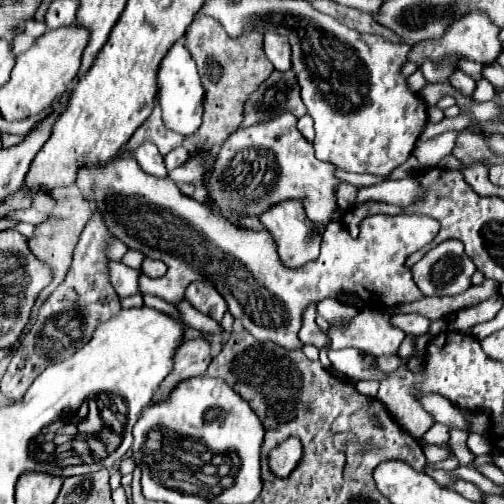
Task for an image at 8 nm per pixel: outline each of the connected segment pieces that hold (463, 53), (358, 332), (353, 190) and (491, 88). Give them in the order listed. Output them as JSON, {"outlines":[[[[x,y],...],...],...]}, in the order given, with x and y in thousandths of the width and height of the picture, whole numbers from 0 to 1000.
{"outlines":[[[[931,22],[923,26],[919,34],[907,34],[887,58],[883,58],[883,69],[875,77],[847,77],[847,81],[831,81],[823,85],[815,97],[812,97],[812,113],[808,121],[823,125],[827,133],[839,129],[843,117],[851,121],[875,121],[879,113],[915,113],[915,117],[935,117],[935,121],[950,121],[958,129],[970,129],[978,125],[990,105],[994,105],[994,81],[986,77],[990,69],[990,54],[978,50],[978,42],[970,38],[966,26],[958,22]]],[[[720,613],[692,645],[688,653],[669,661],[669,673],[657,673],[657,692],[681,692],[681,688],[704,688],[728,704],[788,704],[788,692],[806,663],[794,653],[772,645],[772,621],[764,613]]],[[[677,363],[669,371],[669,407],[673,407],[673,415],[688,419],[704,403],[704,387],[708,387],[708,371]]],[[[950,157],[938,183],[938,196],[942,200],[974,200],[978,192],[982,192],[982,169],[962,157]]]]}

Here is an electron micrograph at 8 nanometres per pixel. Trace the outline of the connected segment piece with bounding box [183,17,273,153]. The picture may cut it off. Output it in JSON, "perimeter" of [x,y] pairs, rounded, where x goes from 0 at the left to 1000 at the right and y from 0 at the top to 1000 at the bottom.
{"perimeter":[[[391,34],[367,62],[367,93],[391,125],[399,165],[407,169],[407,224],[395,260],[363,280],[363,292],[375,304],[427,296],[446,284],[446,276],[470,260],[482,240],[482,212],[494,196],[494,185],[518,169],[542,145],[542,129],[522,105],[522,69],[518,65],[482,65],[478,73],[454,73],[438,58],[435,42],[423,34]]]}

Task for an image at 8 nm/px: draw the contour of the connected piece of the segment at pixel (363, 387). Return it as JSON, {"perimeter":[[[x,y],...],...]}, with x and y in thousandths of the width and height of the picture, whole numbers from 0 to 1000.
{"perimeter":[[[718,754],[708,758],[704,770],[722,784],[744,788],[752,772],[752,760],[748,756]]]}

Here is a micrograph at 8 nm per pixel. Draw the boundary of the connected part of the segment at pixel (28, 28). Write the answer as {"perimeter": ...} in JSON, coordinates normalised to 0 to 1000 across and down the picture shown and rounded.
{"perimeter":[[[69,38],[50,42],[50,65],[54,65],[58,73],[73,77],[73,73],[81,73],[89,62],[93,62],[93,58],[89,58],[89,50],[85,50],[85,46],[77,46],[77,42],[69,42]]]}

